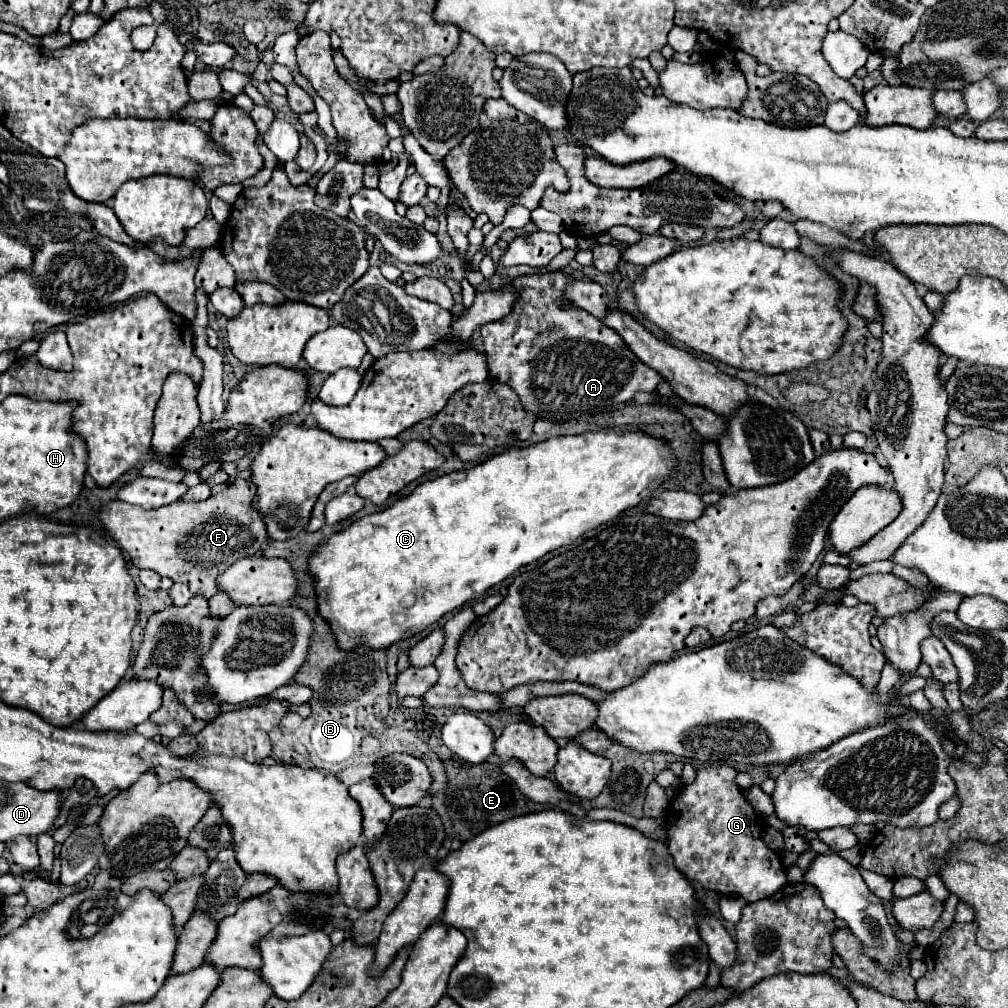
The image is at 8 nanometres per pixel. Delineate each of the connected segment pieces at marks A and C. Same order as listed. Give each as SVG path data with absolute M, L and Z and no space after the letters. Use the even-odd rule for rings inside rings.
M562 270L538 276L518 276L502 286L502 290L516 292L516 304L512 312L506 318L488 322L480 328L488 356L490 378L508 384L530 414L536 414L536 418L544 418L554 424L582 422L584 418L590 418L614 404L632 400L638 392L654 392L662 380L658 372L654 372L640 358L636 358L634 352L630 352L616 330L602 324L590 312L564 300L566 286L572 286L574 282L576 280Z
M610 428L606 430L598 430L598 432L584 432L580 436L560 436L560 438L550 438L544 440L540 444L528 446L528 448L512 448L506 450L502 454L496 454L492 458L488 458L486 462L470 468L470 470L458 470L458 472L450 472L444 474L440 478L428 480L424 484L420 484L412 494L408 494L406 498L400 498L396 504L392 504L390 508L364 516L360 520L356 520L350 528L334 534L326 544L318 546L312 556L310 556L310 572L316 576L316 596L318 596L318 612L322 618L328 620L328 624L332 626L332 632L338 640L338 646L344 650L352 650L356 648L360 642L370 646L370 648L388 648L390 644L410 638L410 634L422 632L428 626L436 624L444 614L464 606L466 602L474 600L476 596L482 596L488 588L492 588L494 584L500 584L502 580L506 580L508 576L512 576L518 568L536 562L538 558L542 558L548 552L558 550L560 546L568 546L570 542L574 542L576 538L580 538L582 534L606 524L608 520L614 520L618 514L638 506L640 502L644 502L646 498L650 498L650 494L654 490L658 490L660 486L664 486L666 480L670 480L672 476L676 476L680 466L680 460L676 458L674 450L670 448L670 444L664 438L656 438L650 434L644 434L640 430L632 430L632 432L614 432ZM412 598L412 604L406 606L404 600Z

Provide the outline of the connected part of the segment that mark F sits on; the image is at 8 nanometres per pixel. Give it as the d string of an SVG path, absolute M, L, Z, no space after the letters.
M236 478L220 494L204 502L178 500L156 510L142 510L116 500L102 508L100 520L138 568L150 568L174 582L186 582L192 594L202 592L208 600L216 598L216 610L212 614L226 616L236 604L230 604L230 598L218 590L218 574L238 558L258 554L262 542L268 538L262 516L252 508L254 494L256 486L252 482Z

